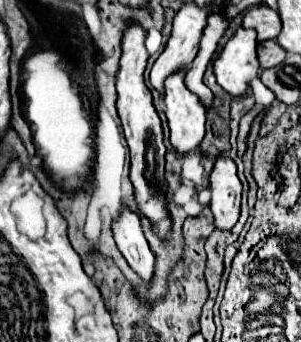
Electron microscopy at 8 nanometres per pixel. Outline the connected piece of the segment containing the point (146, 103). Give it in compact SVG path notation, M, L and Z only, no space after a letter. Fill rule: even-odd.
M130 27L124 31L122 41L122 59L120 59L120 71L116 77L116 89L118 89L118 115L122 121L122 129L130 147L130 181L134 185L134 199L144 217L152 223L154 235L160 239L166 239L172 233L172 217L168 213L168 181L164 177L164 139L162 139L162 125L160 117L152 105L152 93L144 83L144 71L148 63L148 51L144 47L146 33L140 27Z

